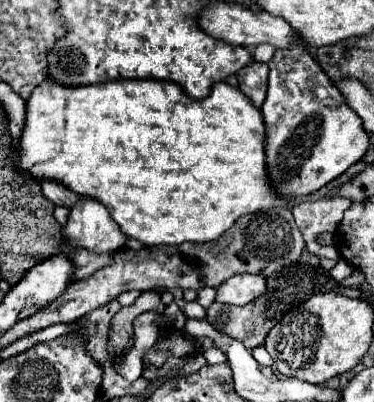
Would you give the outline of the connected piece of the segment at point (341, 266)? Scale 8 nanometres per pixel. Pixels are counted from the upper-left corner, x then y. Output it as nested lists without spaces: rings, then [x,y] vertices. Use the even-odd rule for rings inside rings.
[[[340,258],[336,265],[330,270],[330,274],[337,284],[340,284],[342,280],[349,277],[353,271],[353,266],[351,266],[345,259]]]

